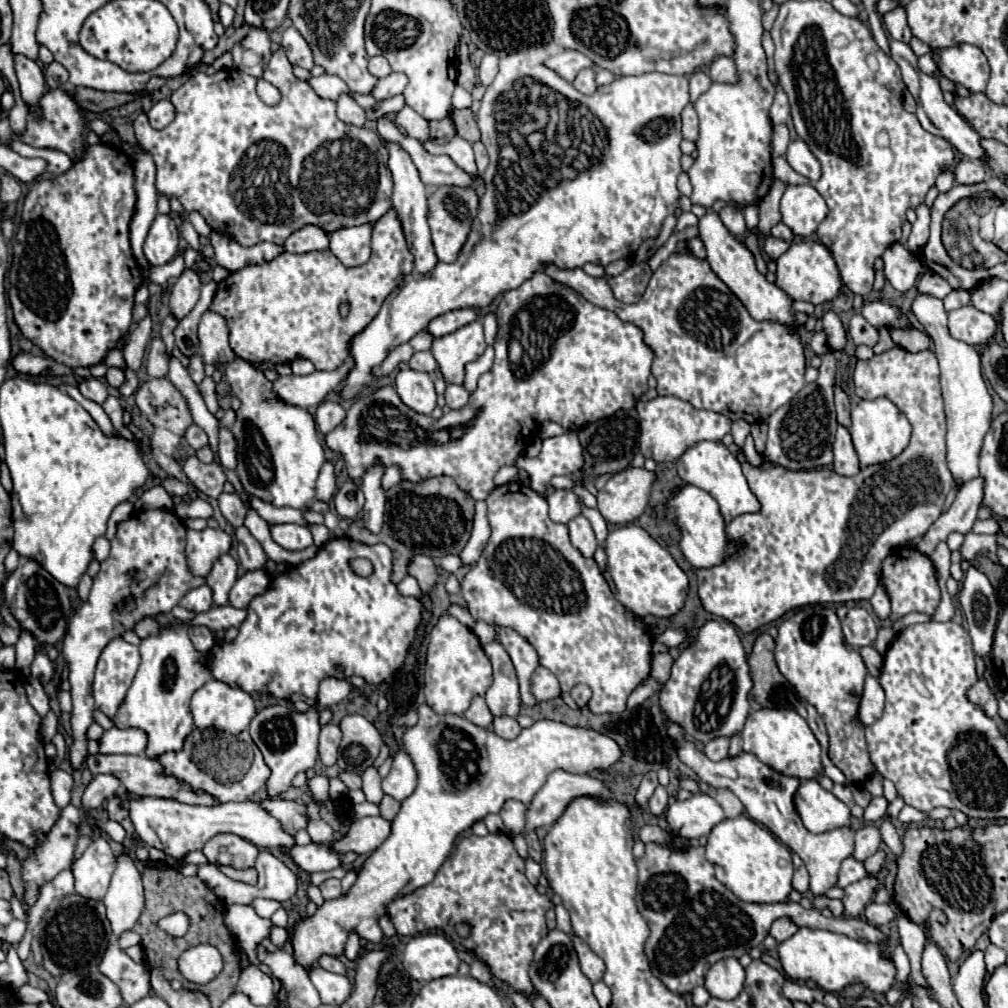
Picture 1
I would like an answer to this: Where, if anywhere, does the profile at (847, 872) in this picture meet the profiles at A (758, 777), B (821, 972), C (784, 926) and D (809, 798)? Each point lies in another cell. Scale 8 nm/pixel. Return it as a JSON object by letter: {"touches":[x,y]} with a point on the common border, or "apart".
{"A":{"touches":[839,868]},"B":"apart","C":"apart","D":"apart"}

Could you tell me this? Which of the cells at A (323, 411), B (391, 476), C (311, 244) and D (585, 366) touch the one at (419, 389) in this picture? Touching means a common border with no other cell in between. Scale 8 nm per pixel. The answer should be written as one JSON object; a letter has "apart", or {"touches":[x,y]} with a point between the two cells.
{"A":"apart","B":"apart","C":"apart","D":{"touches":[407,404]}}

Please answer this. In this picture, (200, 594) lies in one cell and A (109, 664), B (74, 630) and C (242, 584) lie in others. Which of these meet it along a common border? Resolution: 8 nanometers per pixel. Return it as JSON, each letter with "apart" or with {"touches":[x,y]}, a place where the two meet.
{"A":"apart","B":{"touches":[189,590]},"C":"apart"}

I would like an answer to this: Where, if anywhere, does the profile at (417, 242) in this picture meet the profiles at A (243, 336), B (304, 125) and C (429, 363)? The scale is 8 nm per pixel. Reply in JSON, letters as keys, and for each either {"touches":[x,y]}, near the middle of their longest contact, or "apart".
{"A":{"touches":[404,237]},"B":{"touches":[390,174]},"C":"apart"}

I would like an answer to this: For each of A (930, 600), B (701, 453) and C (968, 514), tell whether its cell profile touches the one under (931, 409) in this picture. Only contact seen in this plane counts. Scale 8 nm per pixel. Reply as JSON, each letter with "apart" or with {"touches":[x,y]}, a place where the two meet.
{"A":{"touches":[884,558]},"B":{"touches":[753,494]},"C":{"touches":[932,524]}}

